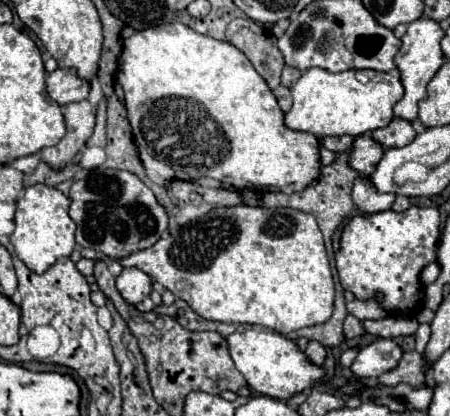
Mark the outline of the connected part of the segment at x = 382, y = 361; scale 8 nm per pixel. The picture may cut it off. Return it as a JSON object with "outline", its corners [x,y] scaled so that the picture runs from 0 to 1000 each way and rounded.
{"outline":[[[840,813],[800,841],[782,875],[782,894],[796,909],[840,909],[844,899],[880,885],[893,851],[893,837],[876,817]]]}

